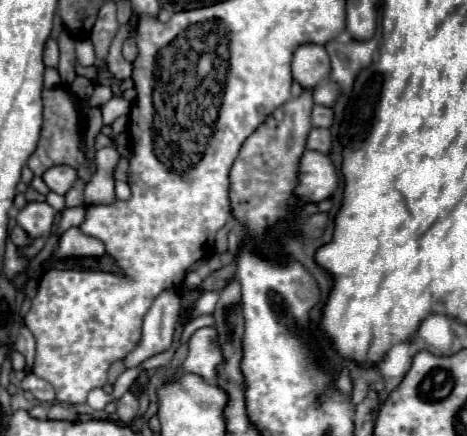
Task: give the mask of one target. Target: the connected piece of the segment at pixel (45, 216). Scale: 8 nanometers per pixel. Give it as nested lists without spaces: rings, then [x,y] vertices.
[[[29,202],[17,214],[17,224],[33,238],[47,236],[53,224],[55,210],[47,202]]]

